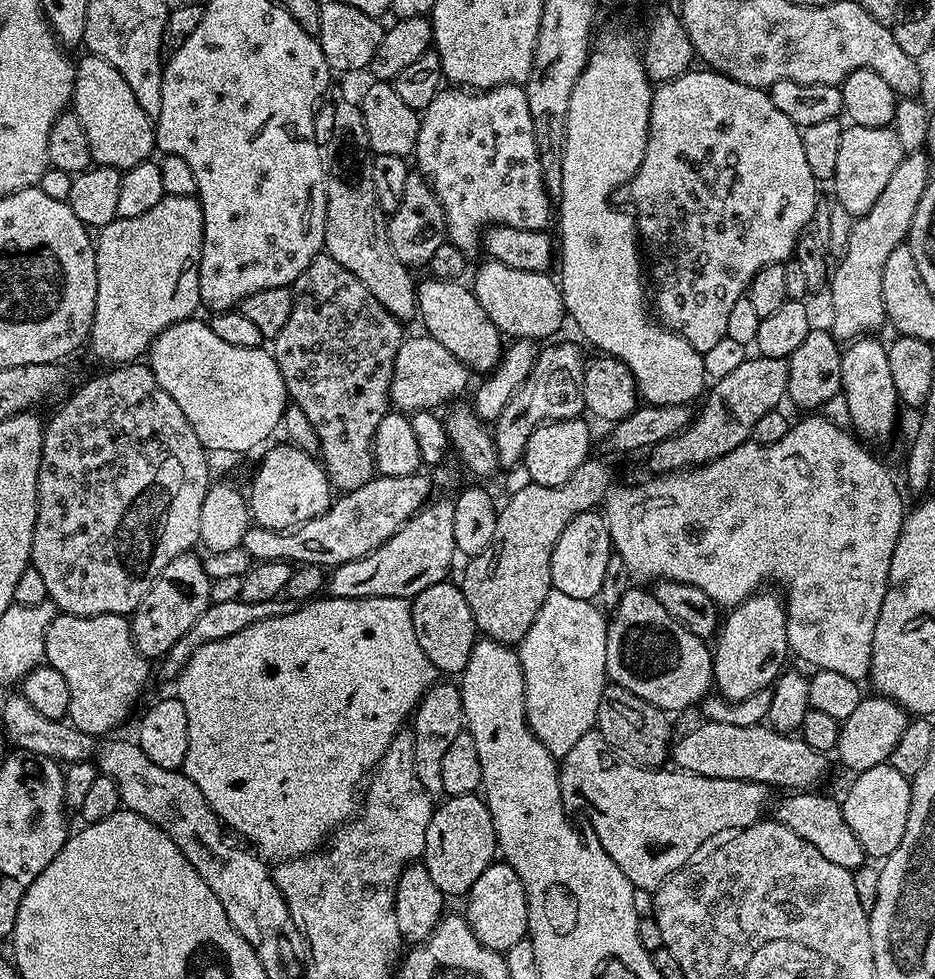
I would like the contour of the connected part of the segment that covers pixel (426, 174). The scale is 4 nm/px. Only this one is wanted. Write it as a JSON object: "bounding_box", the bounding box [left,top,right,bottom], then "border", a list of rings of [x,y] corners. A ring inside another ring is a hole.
{"bounding_box":[414,84,554,246],"border":[[[499,84],[496,88],[485,88],[483,90],[465,90],[459,86],[445,87],[426,106],[420,118],[420,129],[418,130],[418,142],[414,153],[414,164],[418,167],[419,175],[423,176],[425,181],[430,182],[434,189],[434,195],[440,201],[440,207],[444,210],[444,219],[446,221],[446,236],[451,243],[461,246],[468,246],[471,240],[479,241],[482,233],[489,226],[505,224],[511,228],[521,228],[522,230],[545,231],[554,220],[554,200],[549,196],[546,186],[542,182],[542,170],[538,162],[538,146],[534,142],[534,122],[530,122],[530,106],[526,102],[526,94],[523,87],[518,84]]]}

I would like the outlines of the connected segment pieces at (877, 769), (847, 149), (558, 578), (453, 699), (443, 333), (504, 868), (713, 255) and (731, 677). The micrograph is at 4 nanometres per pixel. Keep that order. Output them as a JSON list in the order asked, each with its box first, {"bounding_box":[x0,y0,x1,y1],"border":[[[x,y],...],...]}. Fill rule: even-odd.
[{"bounding_box":[842,763,912,858],"border":[[[890,763],[879,764],[870,770],[859,773],[856,780],[842,796],[842,807],[846,823],[854,830],[854,838],[862,842],[865,857],[883,858],[898,850],[902,834],[906,834],[906,818],[910,814],[912,785],[909,777],[898,774]]]},{"bounding_box":[830,124,905,218],"border":[[[852,124],[845,127],[838,150],[838,167],[834,169],[830,181],[831,187],[836,187],[835,203],[843,206],[854,218],[866,215],[874,202],[878,202],[882,190],[886,190],[886,182],[890,182],[890,177],[894,170],[898,170],[905,155],[902,142],[898,142],[898,134],[891,126],[879,128]]]},{"bounding_box":[550,510,613,601],"border":[[[596,510],[578,514],[568,523],[566,530],[562,530],[554,546],[554,554],[550,558],[553,589],[570,594],[570,598],[595,601],[602,590],[606,562],[613,551],[607,519]]]},{"bounding_box":[410,682,465,798],"border":[[[437,682],[424,693],[420,703],[416,705],[410,720],[410,731],[414,738],[414,770],[418,774],[418,782],[433,798],[444,796],[442,790],[442,758],[454,738],[465,731],[464,703],[460,697],[460,689],[455,683]]]},{"bounding_box":[416,279,502,373],"border":[[[421,279],[416,289],[418,316],[421,321],[424,319],[423,331],[442,342],[473,373],[492,372],[502,357],[502,334],[490,322],[486,310],[482,310],[475,291],[471,287],[463,288],[463,283],[455,280],[427,279]]]},{"bounding_box":[466,862,528,953],"border":[[[493,862],[489,868],[482,870],[478,882],[466,893],[468,912],[466,919],[472,933],[482,942],[482,946],[494,949],[495,952],[504,953],[514,942],[525,939],[528,935],[528,899],[524,893],[524,884],[518,874],[506,862]]]},{"bounding_box":[626,70,818,354],"border":[[[689,70],[683,76],[663,81],[653,91],[646,154],[642,158],[642,166],[638,166],[638,170],[628,181],[626,193],[628,192],[628,200],[632,203],[630,208],[634,213],[643,251],[646,253],[646,272],[650,277],[650,304],[654,309],[655,319],[669,332],[676,332],[686,338],[686,342],[690,342],[694,350],[703,354],[728,335],[726,321],[730,318],[730,310],[734,307],[734,302],[738,302],[738,298],[747,293],[748,284],[754,274],[771,264],[784,264],[793,259],[796,243],[805,235],[815,217],[818,182],[814,174],[810,174],[810,166],[806,163],[806,153],[802,150],[800,137],[801,129],[797,128],[794,122],[790,122],[790,118],[786,118],[786,114],[782,114],[778,106],[774,106],[765,89],[746,86],[742,82],[731,80],[729,76],[723,76],[720,72],[696,71]]]},{"bounding_box":[712,590,790,701],"border":[[[761,590],[723,617],[712,657],[714,688],[725,700],[741,701],[763,693],[775,681],[790,649],[786,638],[786,605],[779,595]]]}]

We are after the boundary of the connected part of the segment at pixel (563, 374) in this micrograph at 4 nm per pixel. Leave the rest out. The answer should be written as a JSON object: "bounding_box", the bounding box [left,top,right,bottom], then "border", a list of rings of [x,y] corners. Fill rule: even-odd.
{"bounding_box":[494,344,586,468],"border":[[[552,344],[540,348],[540,354],[530,372],[530,378],[522,382],[522,386],[506,404],[506,410],[494,421],[494,439],[496,442],[496,459],[501,465],[512,468],[521,463],[526,450],[526,442],[530,442],[530,434],[539,424],[546,424],[550,420],[575,420],[585,411],[584,407],[584,370],[586,359],[580,353],[576,344]]]}

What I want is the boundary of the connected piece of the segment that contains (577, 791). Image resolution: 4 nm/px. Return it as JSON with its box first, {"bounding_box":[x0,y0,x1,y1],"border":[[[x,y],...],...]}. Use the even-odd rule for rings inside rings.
{"bounding_box":[558,731,770,890],"border":[[[598,731],[587,732],[578,738],[578,743],[570,749],[558,764],[562,802],[569,813],[581,812],[592,827],[595,843],[610,854],[610,858],[626,874],[632,887],[637,890],[655,890],[666,878],[670,878],[680,867],[688,863],[690,854],[714,834],[727,828],[745,828],[755,824],[765,815],[770,789],[767,784],[727,780],[726,778],[706,778],[683,770],[657,770],[643,768],[621,754]]]}

